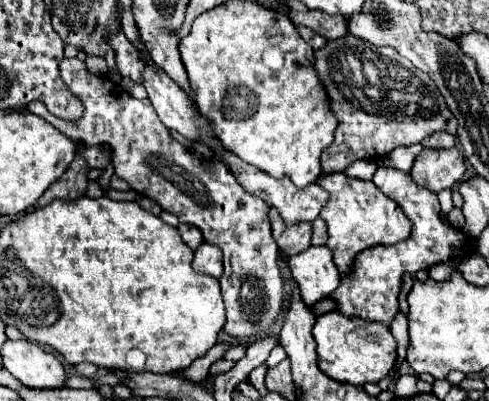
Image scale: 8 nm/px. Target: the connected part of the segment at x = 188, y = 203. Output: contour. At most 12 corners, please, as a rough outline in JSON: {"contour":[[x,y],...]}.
{"contour":[[63,58],[83,116],[27,108],[223,252],[223,332],[283,312],[269,206],[169,136],[133,98]]}

